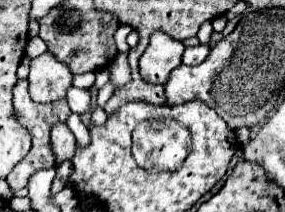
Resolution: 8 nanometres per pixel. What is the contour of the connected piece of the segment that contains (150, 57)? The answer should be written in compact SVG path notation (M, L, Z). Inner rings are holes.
M161 31L153 33L149 47L139 59L139 73L143 81L151 85L165 83L171 71L181 65L183 51L185 51L185 45L181 41L175 41Z

